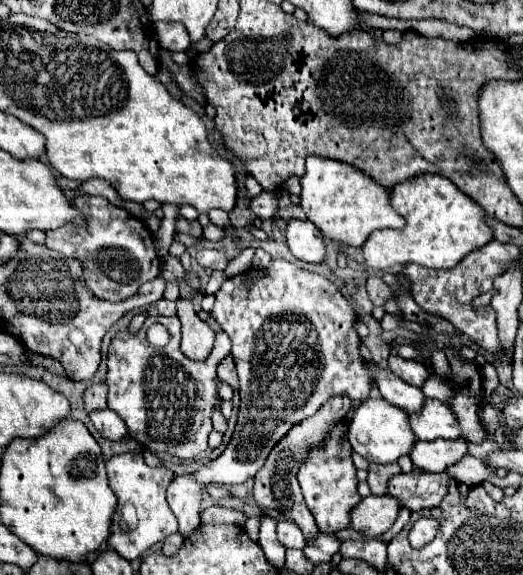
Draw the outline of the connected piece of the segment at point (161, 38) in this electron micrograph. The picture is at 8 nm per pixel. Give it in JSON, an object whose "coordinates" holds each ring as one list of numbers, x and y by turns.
{"coordinates":[[155,23,155,31,157,31,157,41,161,47,165,47,169,51,187,51,189,37,187,37,187,29,183,29,183,25]]}

